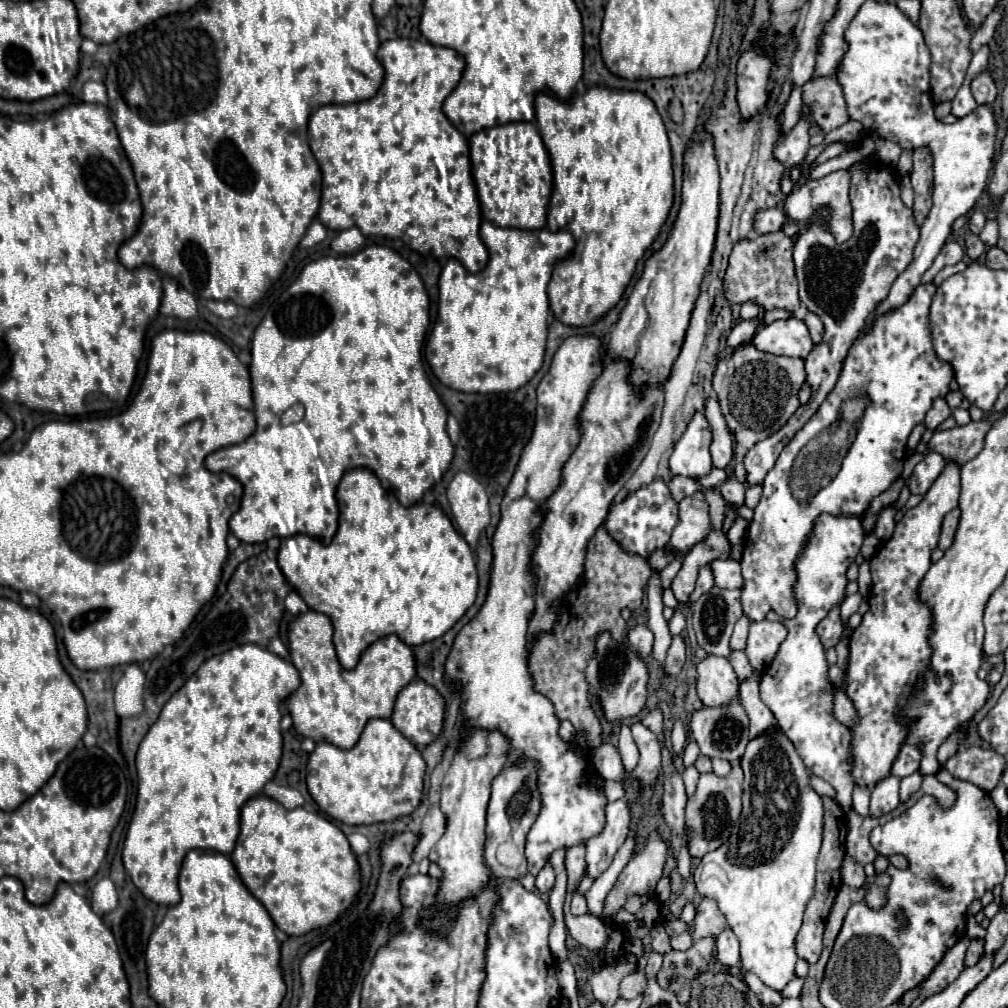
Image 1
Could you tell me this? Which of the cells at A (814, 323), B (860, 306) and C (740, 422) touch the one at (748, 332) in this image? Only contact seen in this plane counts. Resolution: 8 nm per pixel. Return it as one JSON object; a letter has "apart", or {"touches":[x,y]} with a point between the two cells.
{"A":"apart","B":"apart","C":{"touches":[739,345]}}

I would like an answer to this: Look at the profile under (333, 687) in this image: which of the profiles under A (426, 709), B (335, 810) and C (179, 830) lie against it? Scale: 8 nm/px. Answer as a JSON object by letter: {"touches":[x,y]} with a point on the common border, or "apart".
{"A":{"touches":[398,694]},"B":{"touches":[358,738]},"C":{"touches":[299,678]}}

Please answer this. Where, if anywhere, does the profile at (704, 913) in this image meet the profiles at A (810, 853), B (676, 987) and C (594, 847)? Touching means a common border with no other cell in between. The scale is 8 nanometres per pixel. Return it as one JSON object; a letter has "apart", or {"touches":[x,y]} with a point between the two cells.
{"A":{"touches":[718,907]},"B":{"touches":[704,936]},"C":"apart"}

